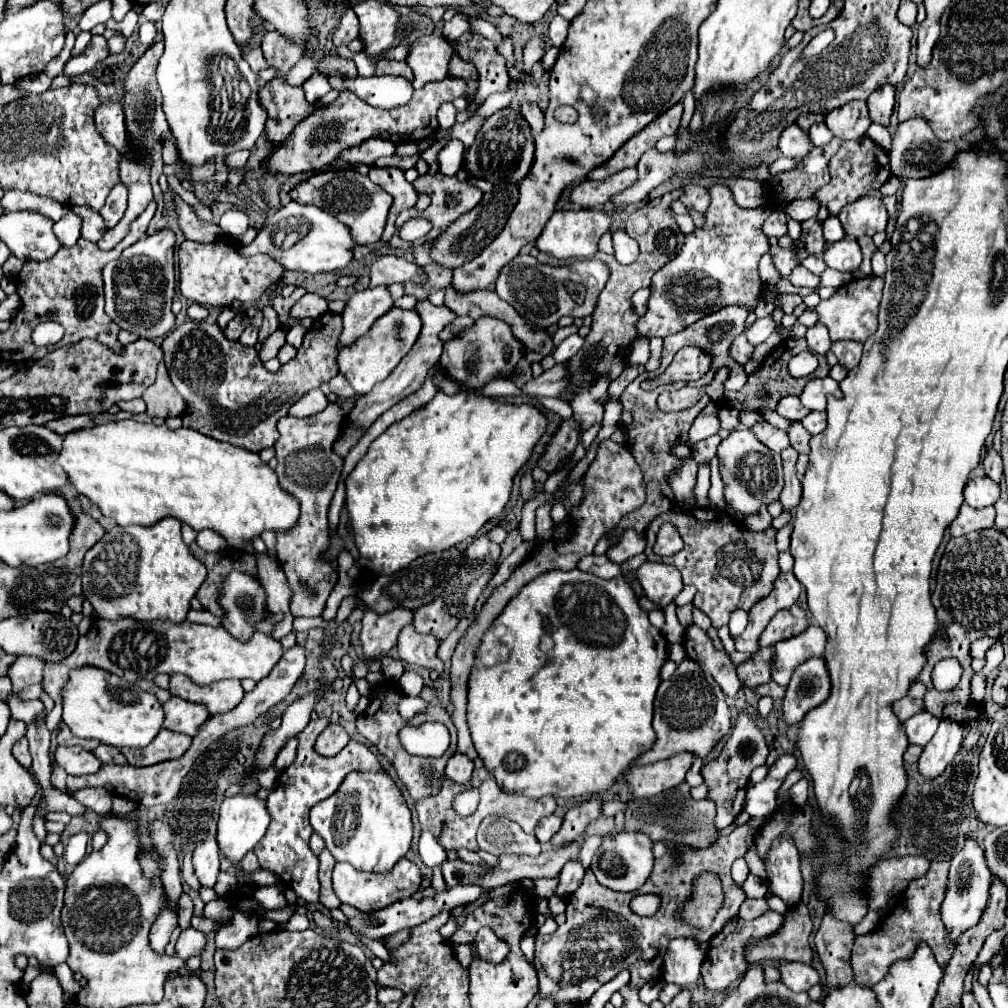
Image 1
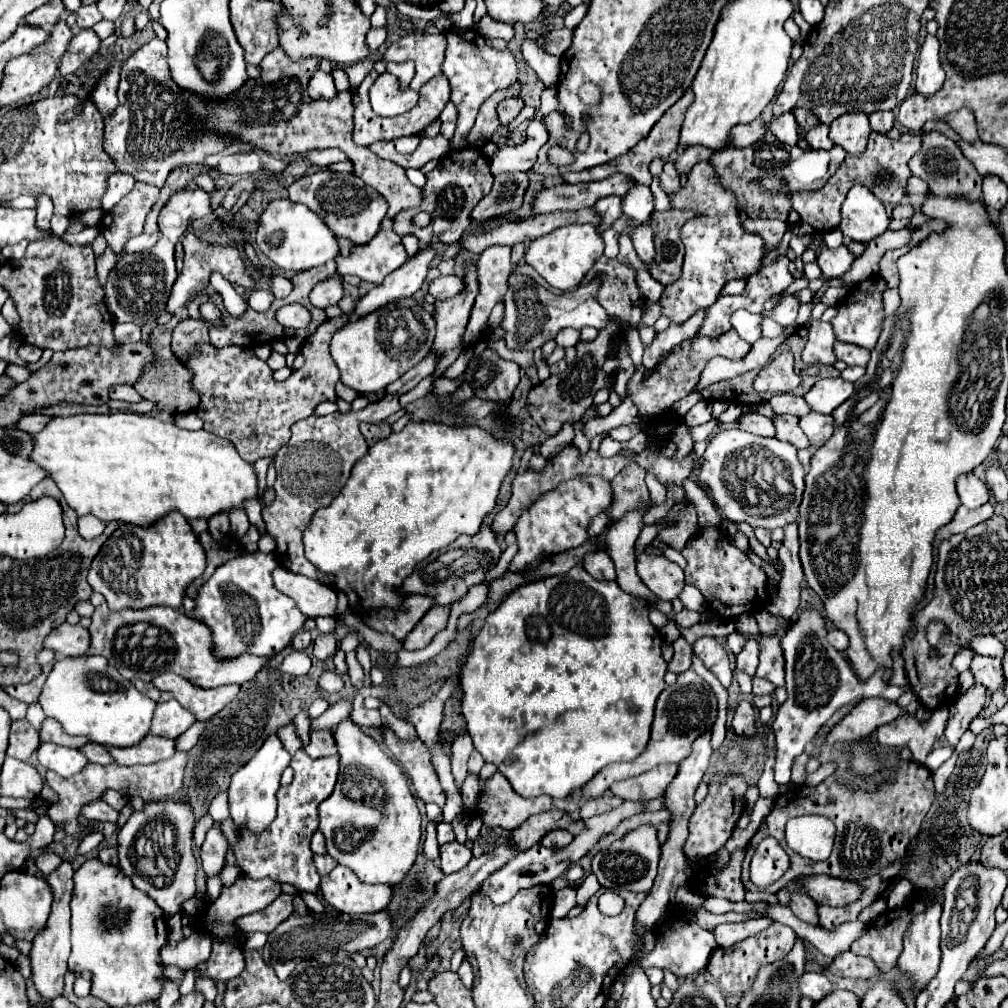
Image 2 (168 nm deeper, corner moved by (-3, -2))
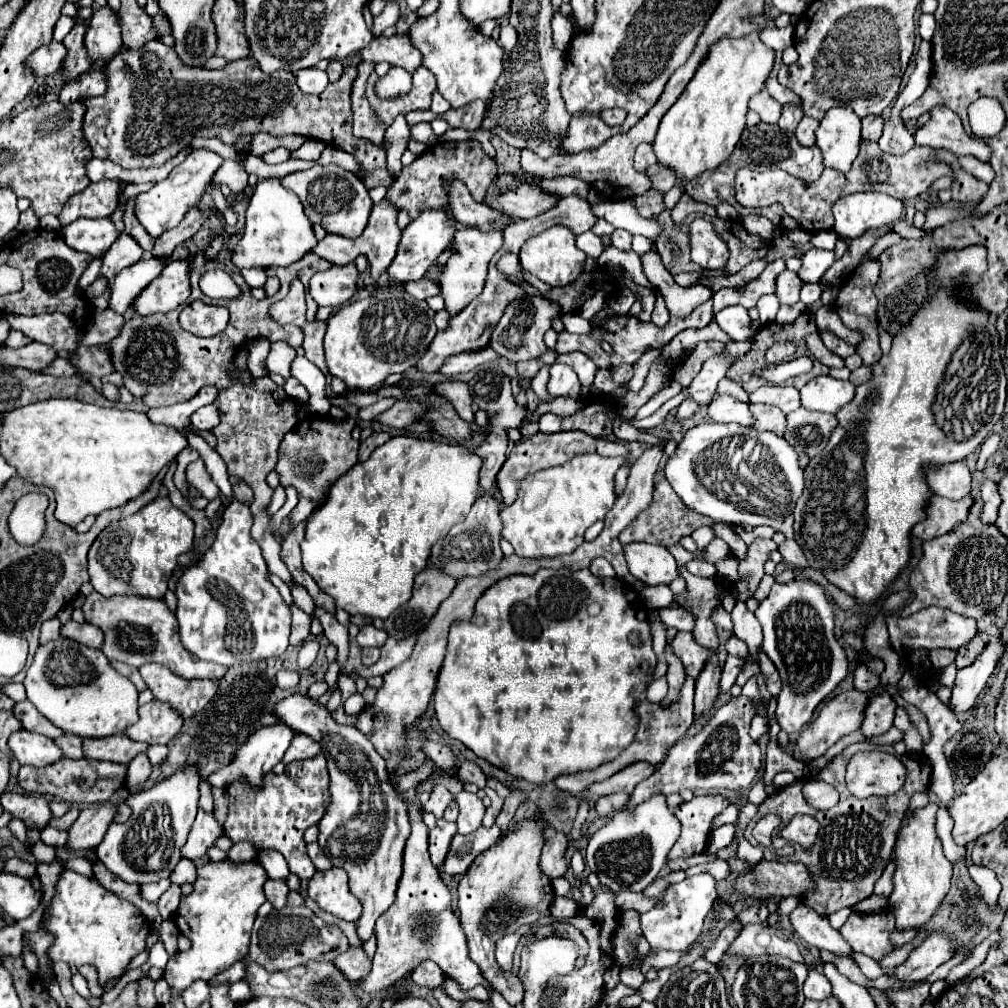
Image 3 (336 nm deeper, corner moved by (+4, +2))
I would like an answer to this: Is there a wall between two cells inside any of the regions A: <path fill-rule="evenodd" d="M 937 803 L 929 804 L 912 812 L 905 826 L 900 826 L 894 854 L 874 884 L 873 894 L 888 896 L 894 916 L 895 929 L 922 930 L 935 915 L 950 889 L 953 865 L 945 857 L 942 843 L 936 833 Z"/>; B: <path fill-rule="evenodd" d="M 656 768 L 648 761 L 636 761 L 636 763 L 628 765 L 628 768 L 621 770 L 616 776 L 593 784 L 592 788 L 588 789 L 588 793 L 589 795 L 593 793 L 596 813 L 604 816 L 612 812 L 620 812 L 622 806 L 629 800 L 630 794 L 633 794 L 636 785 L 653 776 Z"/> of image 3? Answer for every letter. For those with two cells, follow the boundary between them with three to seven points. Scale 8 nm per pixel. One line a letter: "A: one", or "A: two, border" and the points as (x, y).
A: two, border (893, 854), (895, 860), (895, 869), (892, 876), (893, 887), (888, 895)
B: two, border (629, 794), (617, 791), (595, 798)

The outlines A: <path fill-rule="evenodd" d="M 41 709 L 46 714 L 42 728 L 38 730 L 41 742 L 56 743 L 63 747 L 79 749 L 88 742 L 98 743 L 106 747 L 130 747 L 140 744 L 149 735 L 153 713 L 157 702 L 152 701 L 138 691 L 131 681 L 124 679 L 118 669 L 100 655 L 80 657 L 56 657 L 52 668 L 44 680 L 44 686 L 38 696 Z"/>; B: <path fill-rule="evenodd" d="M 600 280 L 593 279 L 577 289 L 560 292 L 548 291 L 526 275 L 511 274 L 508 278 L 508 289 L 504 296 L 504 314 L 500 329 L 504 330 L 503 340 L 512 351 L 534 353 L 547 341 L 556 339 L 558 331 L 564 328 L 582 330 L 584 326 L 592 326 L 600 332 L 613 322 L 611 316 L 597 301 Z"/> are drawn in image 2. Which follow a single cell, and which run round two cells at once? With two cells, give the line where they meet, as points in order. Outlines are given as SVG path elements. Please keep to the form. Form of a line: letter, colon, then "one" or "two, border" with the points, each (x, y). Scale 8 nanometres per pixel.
A: two, border (47, 718), (53, 718), (68, 734), (83, 735), (89, 741)
B: one

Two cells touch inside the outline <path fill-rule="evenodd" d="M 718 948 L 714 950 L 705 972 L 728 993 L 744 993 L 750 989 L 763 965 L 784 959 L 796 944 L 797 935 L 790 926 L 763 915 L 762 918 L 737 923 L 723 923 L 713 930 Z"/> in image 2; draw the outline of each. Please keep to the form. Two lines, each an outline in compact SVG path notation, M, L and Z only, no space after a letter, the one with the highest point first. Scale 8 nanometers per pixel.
M763 915L762 918L746 920L737 923L723 923L718 925L713 930L717 946L731 947L732 944L736 944L747 937L751 937L754 934L760 933L763 929L768 928L774 923L774 919L768 918Z
M774 922L760 933L747 937L731 947L722 947L714 950L705 972L708 977L716 982L721 989L726 989L728 993L744 993L750 989L755 981L756 974L763 965L774 963L784 959L793 946L796 944L797 935L790 926L780 922Z

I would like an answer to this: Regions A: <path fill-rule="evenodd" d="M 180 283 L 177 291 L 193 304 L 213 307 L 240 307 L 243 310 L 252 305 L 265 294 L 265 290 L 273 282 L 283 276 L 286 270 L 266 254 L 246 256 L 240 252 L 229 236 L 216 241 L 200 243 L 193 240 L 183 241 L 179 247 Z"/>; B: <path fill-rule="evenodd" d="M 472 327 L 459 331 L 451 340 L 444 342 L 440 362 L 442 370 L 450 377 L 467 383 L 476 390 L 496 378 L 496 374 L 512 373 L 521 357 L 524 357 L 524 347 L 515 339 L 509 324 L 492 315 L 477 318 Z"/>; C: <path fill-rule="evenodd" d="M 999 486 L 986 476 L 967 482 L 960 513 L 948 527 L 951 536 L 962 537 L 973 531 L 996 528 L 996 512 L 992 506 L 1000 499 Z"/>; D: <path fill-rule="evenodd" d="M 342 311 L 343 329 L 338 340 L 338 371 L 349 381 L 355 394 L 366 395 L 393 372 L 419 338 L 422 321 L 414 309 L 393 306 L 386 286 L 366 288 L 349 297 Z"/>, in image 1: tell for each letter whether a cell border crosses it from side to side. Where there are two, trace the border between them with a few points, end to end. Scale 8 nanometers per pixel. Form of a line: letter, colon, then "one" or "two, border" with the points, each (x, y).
A: one
B: one
C: two, border (963, 502), (977, 508), (991, 506)
D: two, border (394, 306), (387, 310), (364, 334), (338, 350)

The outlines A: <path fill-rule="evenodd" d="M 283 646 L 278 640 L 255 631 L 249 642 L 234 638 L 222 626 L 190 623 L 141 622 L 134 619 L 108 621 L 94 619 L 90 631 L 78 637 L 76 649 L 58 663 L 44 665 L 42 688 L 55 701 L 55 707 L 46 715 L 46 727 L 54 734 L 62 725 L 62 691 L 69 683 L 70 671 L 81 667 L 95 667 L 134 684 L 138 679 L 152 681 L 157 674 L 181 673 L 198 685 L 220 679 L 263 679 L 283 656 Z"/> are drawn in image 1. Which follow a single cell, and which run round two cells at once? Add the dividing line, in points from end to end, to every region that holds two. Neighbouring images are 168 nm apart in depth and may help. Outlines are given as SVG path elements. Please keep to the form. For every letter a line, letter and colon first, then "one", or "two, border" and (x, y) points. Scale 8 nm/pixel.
A: one

